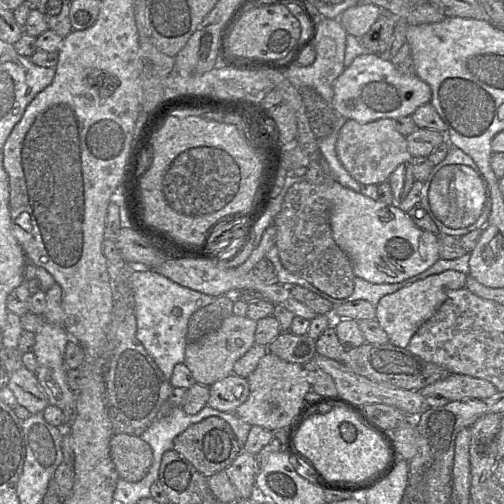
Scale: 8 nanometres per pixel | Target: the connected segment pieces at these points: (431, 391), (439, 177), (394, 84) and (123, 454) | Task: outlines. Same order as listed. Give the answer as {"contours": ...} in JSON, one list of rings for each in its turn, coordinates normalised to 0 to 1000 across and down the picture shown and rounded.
{"contours":[[[[893,740],[885,750],[851,762],[829,776],[837,786],[875,784],[893,796],[968,790],[986,778],[964,752],[933,744]]],[[[895,290],[883,315],[859,331],[839,361],[833,405],[865,444],[869,466],[915,470],[964,446],[974,419],[972,375],[938,315]]],[[[720,107],[706,113],[665,159],[661,181],[657,210],[663,220],[687,236],[698,236],[712,244],[730,244],[760,234],[786,236],[815,230],[829,212],[851,204],[857,190],[855,175],[845,163],[825,149],[808,151],[794,145],[772,115],[748,107]]],[[[224,861],[218,869],[218,907],[234,944],[260,958],[282,952],[304,917],[304,893],[280,867]]]]}

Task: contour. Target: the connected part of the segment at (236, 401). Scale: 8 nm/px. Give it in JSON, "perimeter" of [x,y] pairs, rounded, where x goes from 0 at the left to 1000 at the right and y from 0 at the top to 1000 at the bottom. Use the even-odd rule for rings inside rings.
{"perimeter":[[[458,742],[417,768],[417,788],[411,804],[438,817],[466,817],[494,788],[490,750]]]}

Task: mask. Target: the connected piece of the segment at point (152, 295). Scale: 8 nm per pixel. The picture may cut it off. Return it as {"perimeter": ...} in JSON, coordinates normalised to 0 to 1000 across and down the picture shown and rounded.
{"perimeter":[[[260,530],[256,565],[266,587],[272,673],[306,712],[327,750],[337,754],[347,724],[365,718],[377,629],[397,611],[423,601],[429,591],[359,567],[292,530]]]}

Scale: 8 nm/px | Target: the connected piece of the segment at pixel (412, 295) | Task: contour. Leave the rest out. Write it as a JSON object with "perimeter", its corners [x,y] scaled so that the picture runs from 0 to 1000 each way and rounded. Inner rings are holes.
{"perimeter":[[[883,536],[819,560],[780,581],[760,587],[746,605],[744,633],[772,667],[772,679],[806,690],[829,651],[855,631],[889,583],[923,569],[927,546],[907,536]]]}

